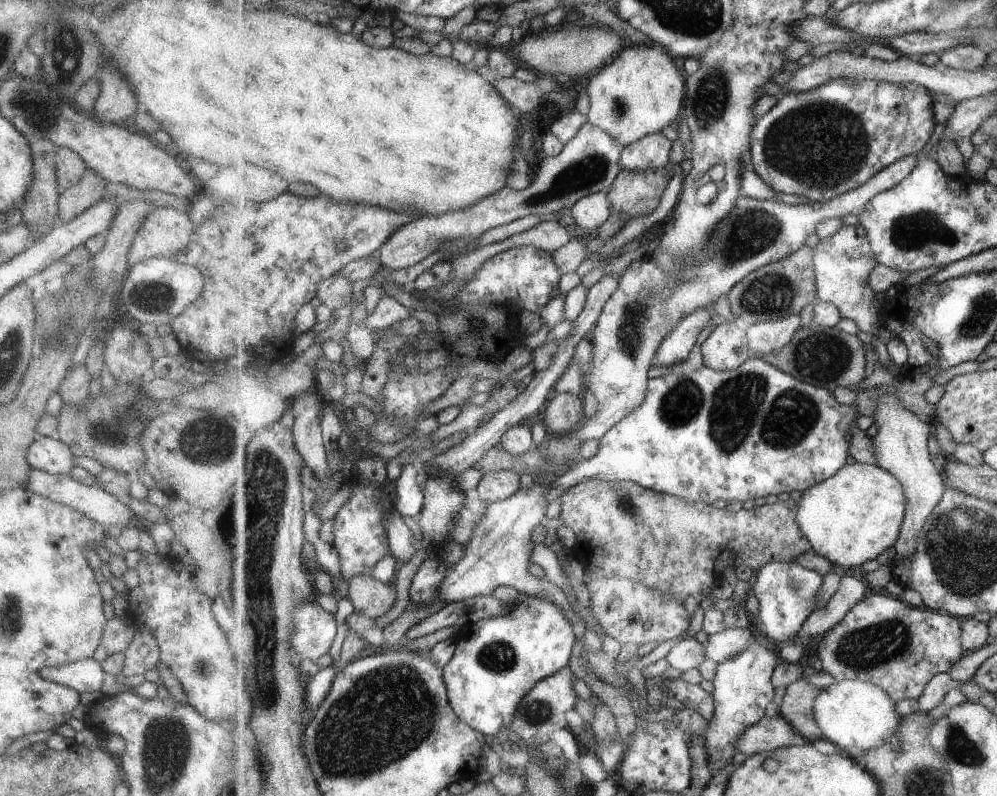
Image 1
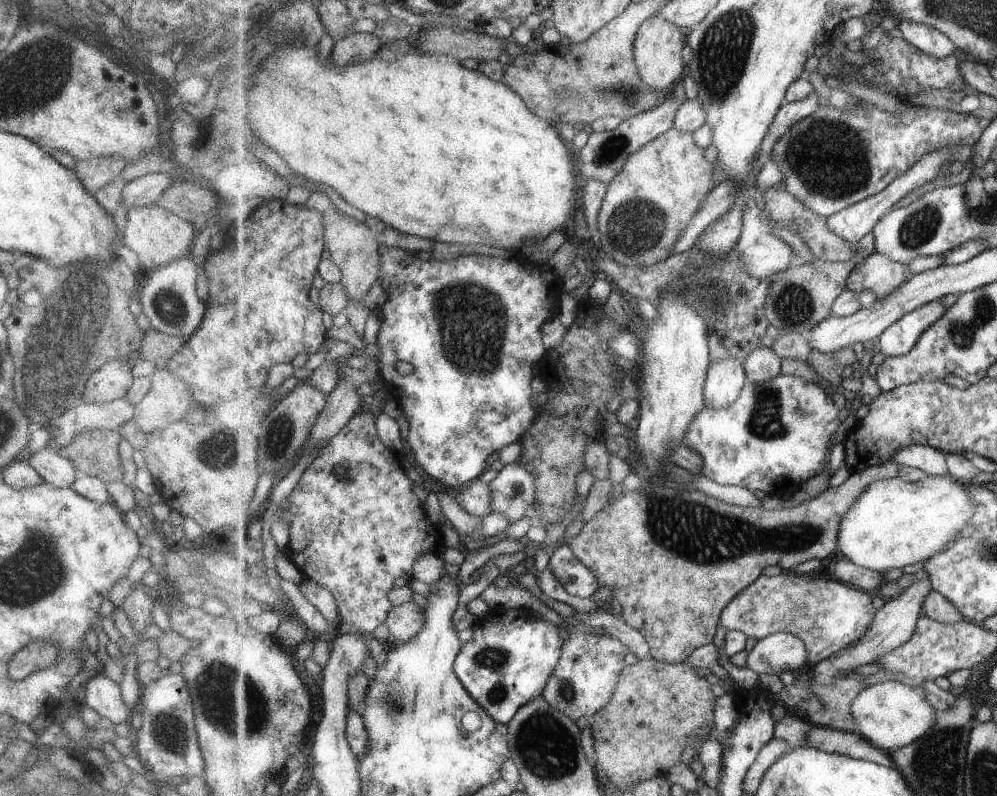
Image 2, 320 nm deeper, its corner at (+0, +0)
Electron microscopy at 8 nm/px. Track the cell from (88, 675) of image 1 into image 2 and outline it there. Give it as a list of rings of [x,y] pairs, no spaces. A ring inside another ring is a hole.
[[[103,674],[92,676],[83,685],[83,704],[92,708],[101,718],[118,723],[128,722],[131,710],[125,707],[119,685]]]

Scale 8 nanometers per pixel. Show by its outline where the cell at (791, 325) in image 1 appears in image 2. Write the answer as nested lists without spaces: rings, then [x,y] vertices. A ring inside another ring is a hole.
[[[761,348],[749,356],[744,367],[748,375],[747,384],[763,385],[781,374],[781,357],[770,348]]]

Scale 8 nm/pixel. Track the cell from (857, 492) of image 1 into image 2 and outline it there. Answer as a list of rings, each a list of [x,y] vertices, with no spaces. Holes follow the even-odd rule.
[[[950,474],[942,477],[927,475],[925,480],[914,483],[899,477],[880,480],[873,483],[842,518],[839,550],[855,564],[882,573],[909,564],[925,564],[960,536],[975,513],[976,504],[966,483],[957,481]]]

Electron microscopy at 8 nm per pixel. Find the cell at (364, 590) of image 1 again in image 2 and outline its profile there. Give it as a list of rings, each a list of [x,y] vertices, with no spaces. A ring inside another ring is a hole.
[[[414,601],[393,607],[387,622],[391,641],[401,644],[416,639],[425,625],[425,609]]]

